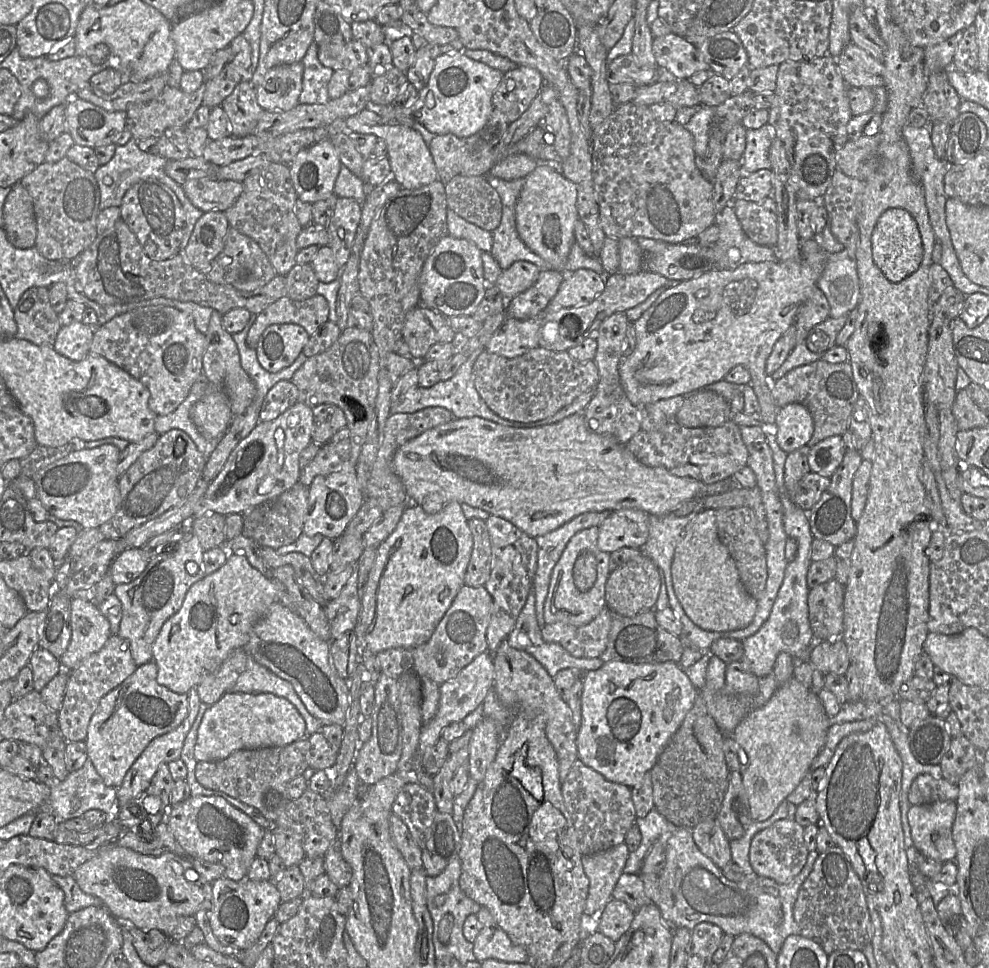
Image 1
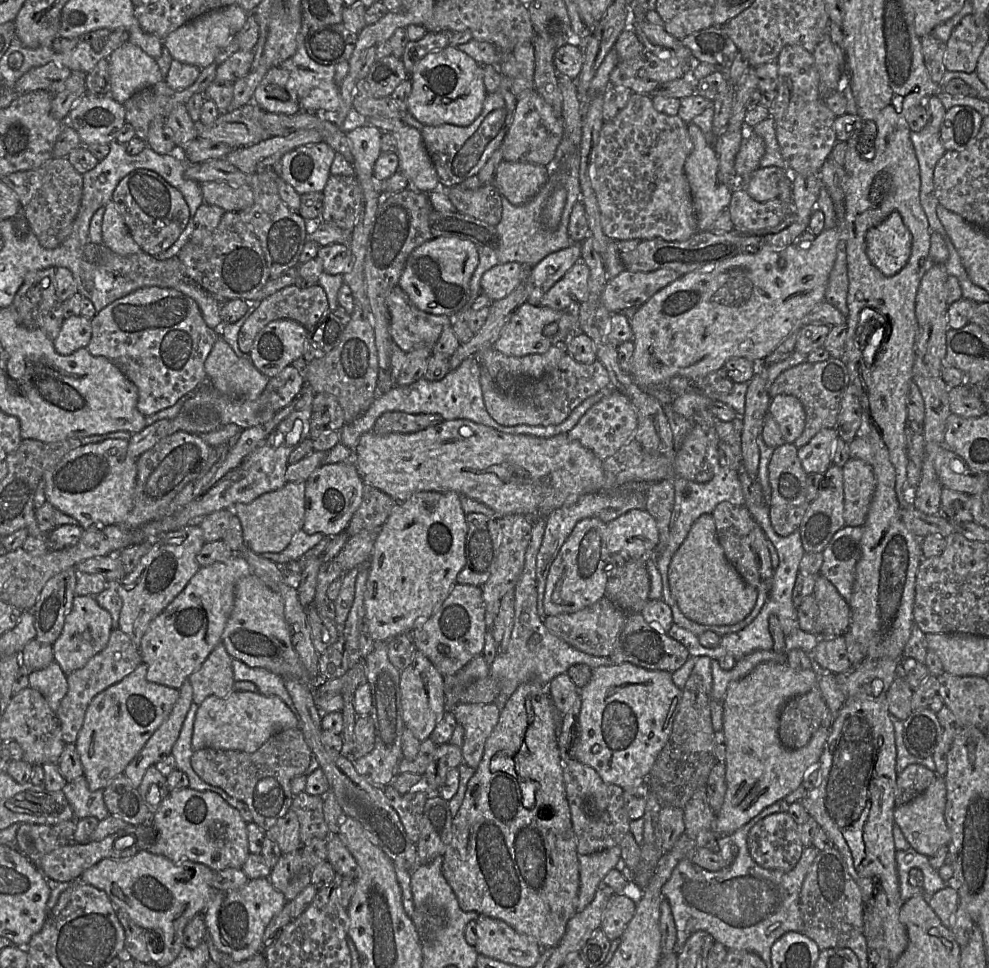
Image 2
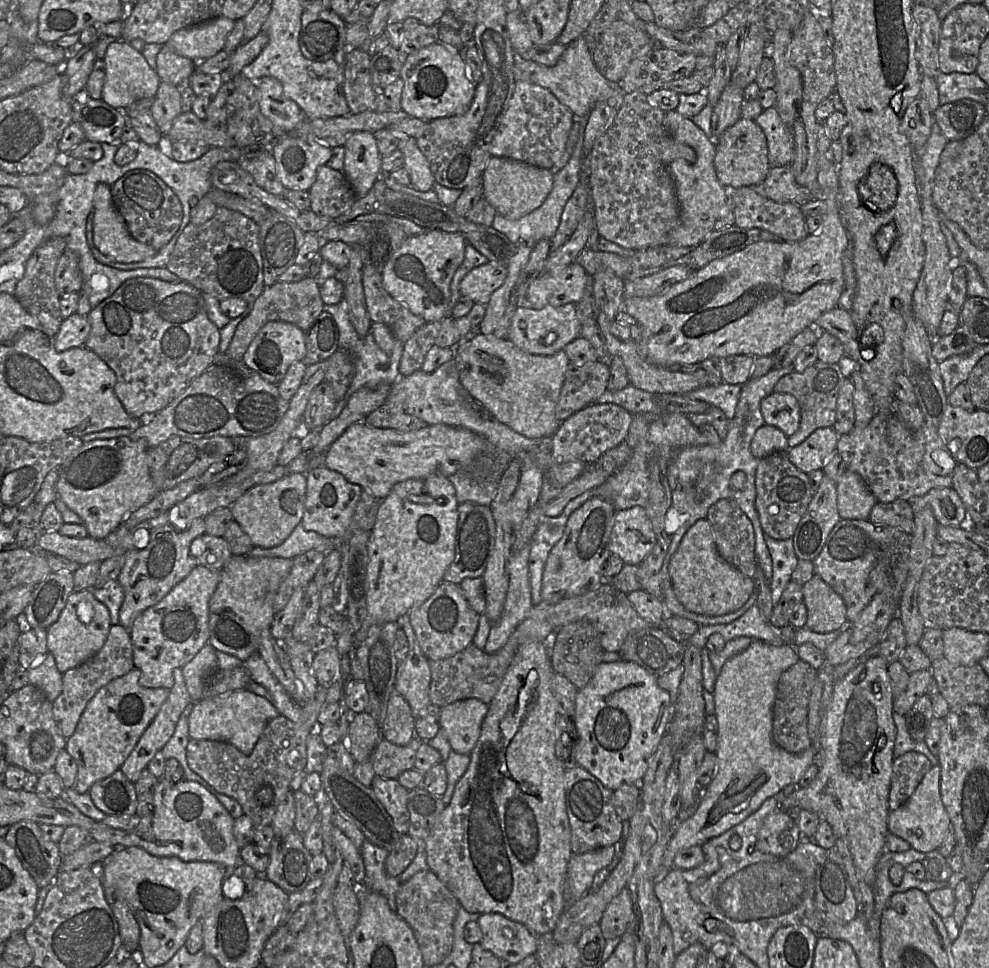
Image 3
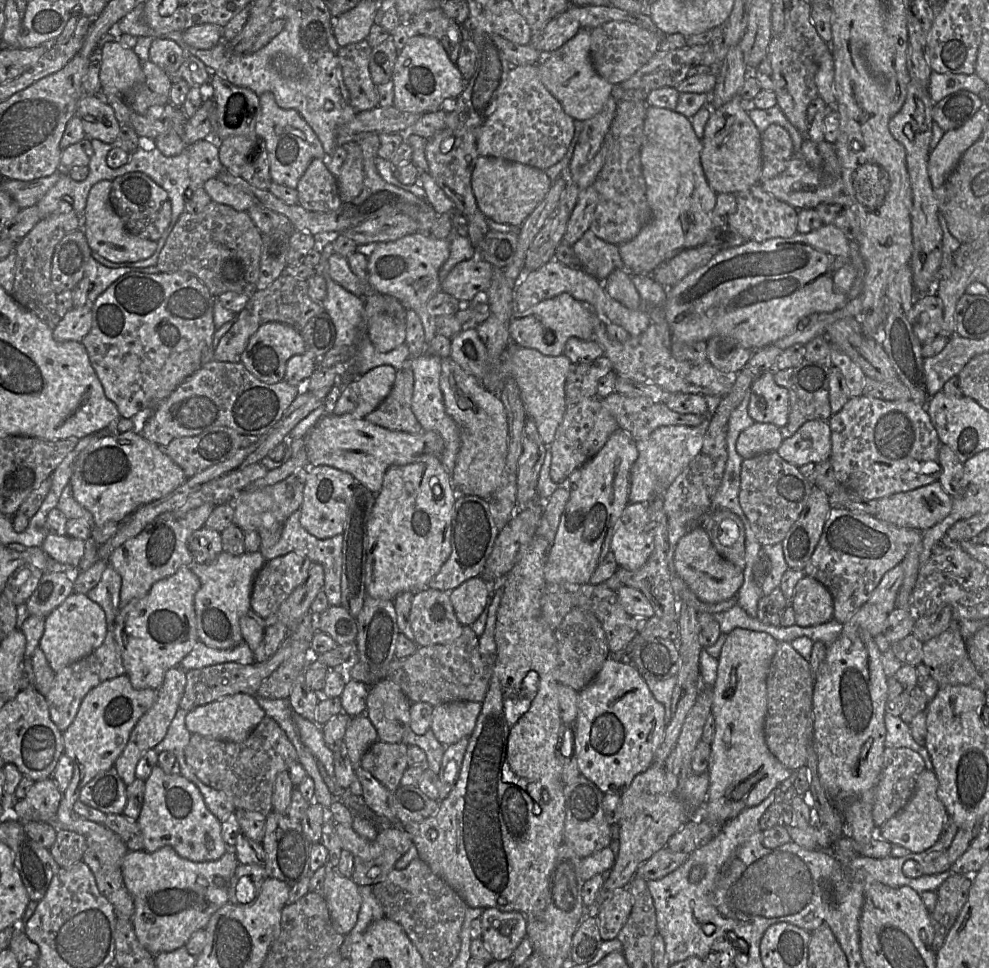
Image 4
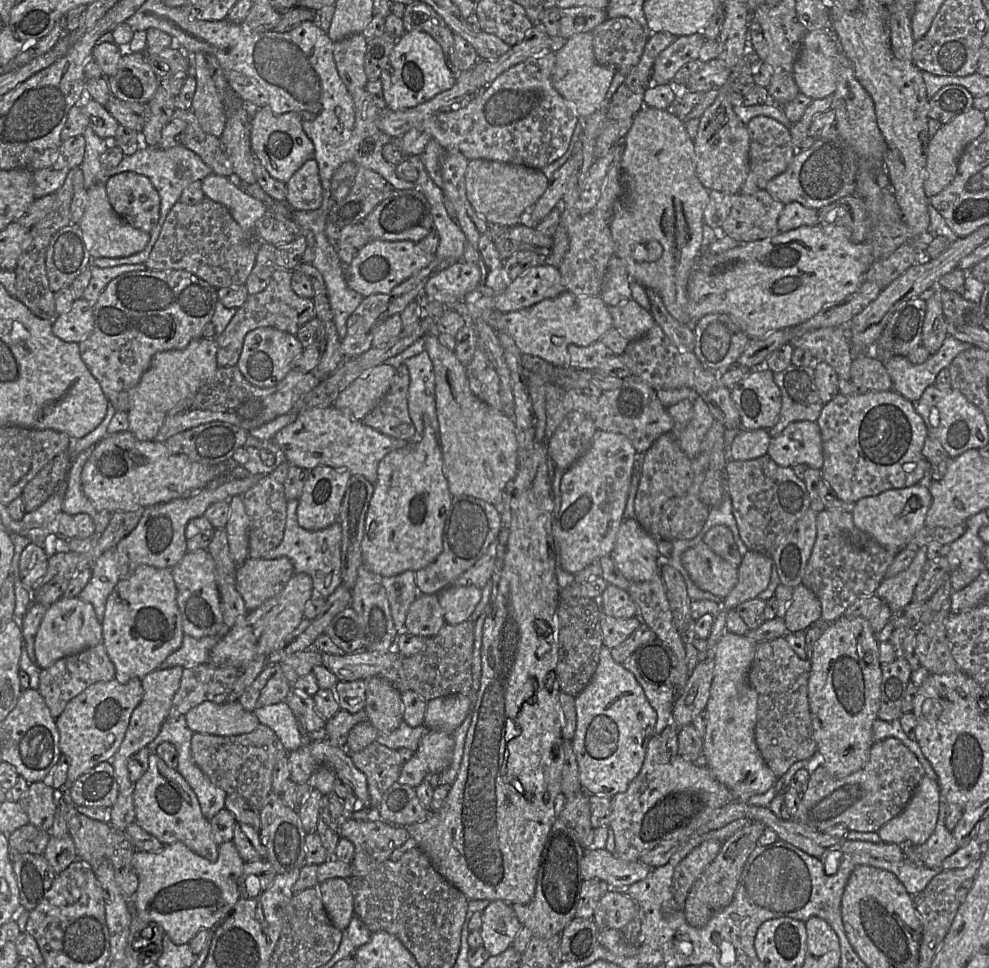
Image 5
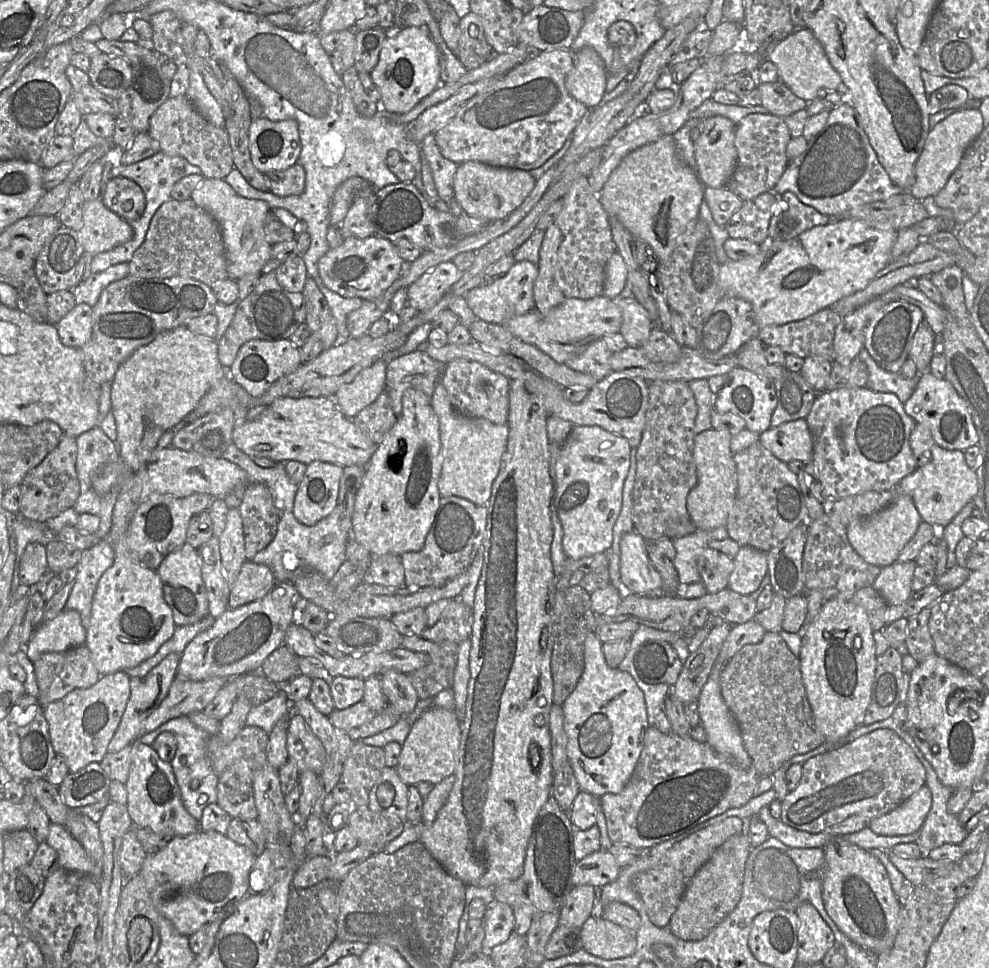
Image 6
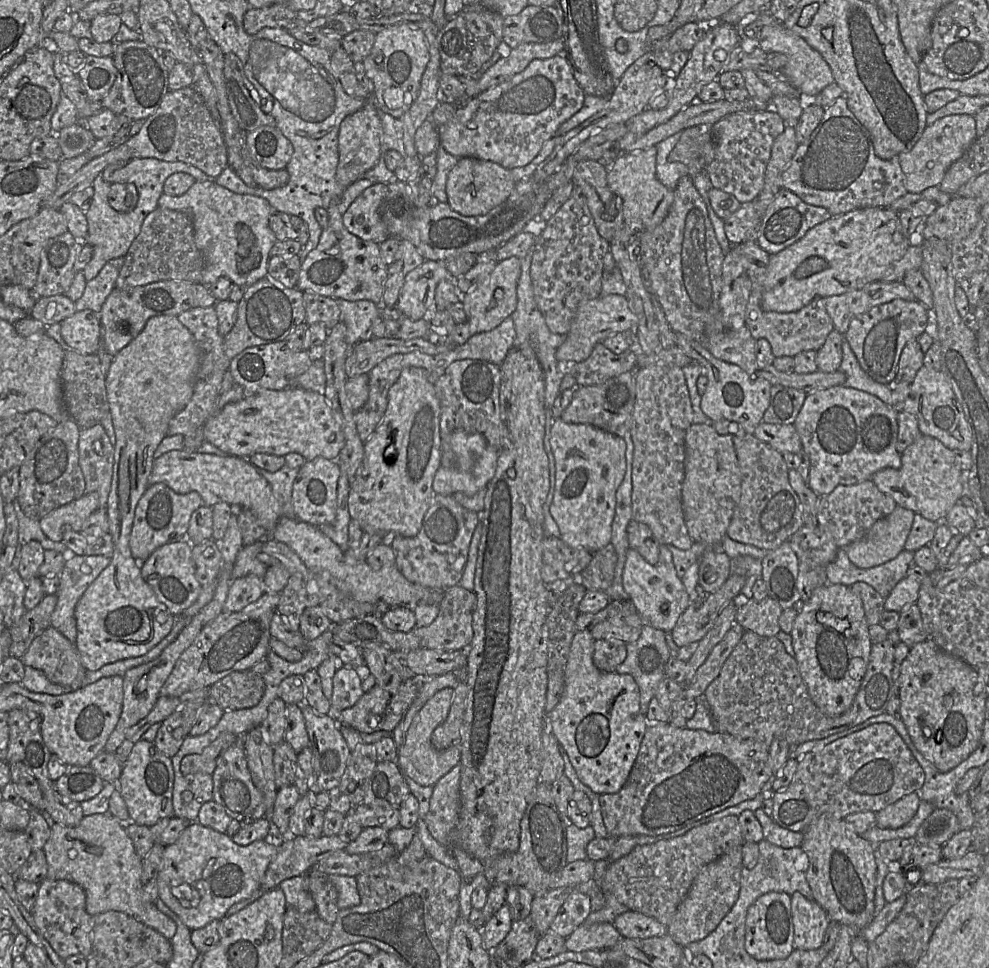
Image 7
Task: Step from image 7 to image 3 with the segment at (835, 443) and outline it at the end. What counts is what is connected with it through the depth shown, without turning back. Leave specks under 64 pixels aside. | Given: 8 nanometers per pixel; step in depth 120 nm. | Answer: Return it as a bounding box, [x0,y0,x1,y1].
[836,413,958,503]

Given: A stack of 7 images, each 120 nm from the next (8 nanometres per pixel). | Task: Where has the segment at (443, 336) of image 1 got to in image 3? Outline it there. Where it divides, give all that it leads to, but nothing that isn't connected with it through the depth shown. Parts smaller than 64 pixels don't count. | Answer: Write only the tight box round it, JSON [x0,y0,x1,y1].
[362,266,426,344]

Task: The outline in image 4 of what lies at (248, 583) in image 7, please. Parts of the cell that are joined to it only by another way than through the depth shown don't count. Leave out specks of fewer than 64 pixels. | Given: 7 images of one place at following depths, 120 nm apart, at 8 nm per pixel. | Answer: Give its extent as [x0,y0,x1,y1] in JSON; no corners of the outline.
[251,552,312,619]

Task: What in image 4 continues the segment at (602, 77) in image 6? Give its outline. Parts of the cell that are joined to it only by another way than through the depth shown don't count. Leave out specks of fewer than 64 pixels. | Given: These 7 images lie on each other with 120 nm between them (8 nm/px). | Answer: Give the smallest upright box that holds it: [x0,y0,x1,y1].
[539,28,614,121]

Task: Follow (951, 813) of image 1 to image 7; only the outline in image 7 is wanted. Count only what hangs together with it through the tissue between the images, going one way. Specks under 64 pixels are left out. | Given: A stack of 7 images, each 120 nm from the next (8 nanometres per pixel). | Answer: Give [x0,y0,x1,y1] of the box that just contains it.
[876,792,920,829]

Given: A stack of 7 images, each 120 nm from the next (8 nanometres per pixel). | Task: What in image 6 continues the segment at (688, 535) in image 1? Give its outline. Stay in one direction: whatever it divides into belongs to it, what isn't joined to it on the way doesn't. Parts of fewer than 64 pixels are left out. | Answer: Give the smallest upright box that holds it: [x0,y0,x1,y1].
[697,548,734,594]

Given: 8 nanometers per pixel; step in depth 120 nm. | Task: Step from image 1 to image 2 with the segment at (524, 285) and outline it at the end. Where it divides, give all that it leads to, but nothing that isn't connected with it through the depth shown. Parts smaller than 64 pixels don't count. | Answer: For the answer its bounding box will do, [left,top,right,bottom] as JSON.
[482,262,533,302]

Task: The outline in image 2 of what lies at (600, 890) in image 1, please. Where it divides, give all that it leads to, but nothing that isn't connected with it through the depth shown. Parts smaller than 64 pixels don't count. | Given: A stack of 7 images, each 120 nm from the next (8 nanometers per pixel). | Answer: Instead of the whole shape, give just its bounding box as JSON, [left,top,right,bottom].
[576,846,622,912]

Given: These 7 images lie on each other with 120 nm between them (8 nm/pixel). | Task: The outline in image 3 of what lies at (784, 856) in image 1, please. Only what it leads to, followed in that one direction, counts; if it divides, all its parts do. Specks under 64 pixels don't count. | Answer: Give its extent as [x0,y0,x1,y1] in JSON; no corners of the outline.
[754,810,802,856]

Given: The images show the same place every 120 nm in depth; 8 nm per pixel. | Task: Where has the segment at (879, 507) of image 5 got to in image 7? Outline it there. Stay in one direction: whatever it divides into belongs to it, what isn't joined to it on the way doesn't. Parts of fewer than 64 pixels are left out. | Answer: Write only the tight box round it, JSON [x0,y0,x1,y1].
[844,505,914,569]

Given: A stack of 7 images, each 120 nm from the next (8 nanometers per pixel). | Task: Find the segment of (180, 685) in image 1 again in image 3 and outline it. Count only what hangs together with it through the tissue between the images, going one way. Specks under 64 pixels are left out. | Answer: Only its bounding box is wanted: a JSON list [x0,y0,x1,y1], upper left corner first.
[129,565,220,689]

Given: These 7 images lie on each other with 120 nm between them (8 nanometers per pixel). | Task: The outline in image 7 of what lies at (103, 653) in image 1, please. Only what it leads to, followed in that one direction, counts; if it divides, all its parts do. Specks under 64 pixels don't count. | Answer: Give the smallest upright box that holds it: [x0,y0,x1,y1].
[20,626,87,691]

